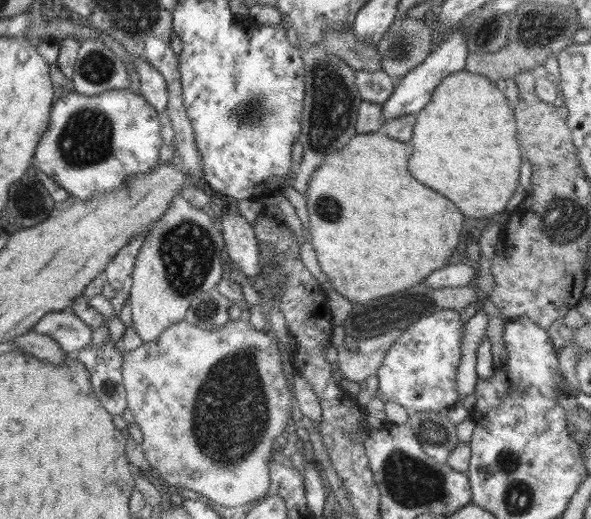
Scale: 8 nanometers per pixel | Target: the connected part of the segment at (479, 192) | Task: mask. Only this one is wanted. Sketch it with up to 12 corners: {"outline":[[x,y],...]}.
{"outline":[[445,77],[416,114],[411,175],[464,216],[504,213],[521,149],[505,94]]}

